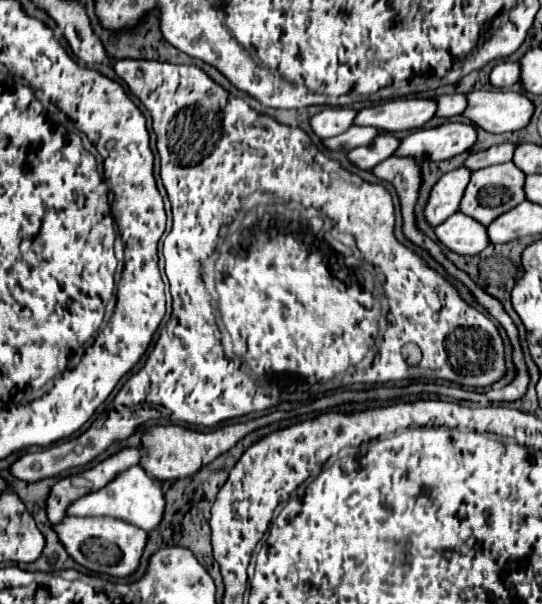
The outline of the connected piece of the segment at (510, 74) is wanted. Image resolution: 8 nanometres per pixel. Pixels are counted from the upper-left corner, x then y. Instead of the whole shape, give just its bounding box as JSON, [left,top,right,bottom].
[489,61,519,89]

